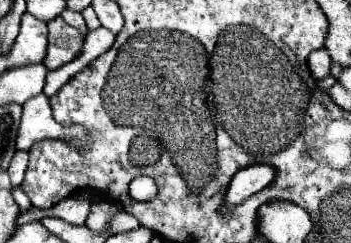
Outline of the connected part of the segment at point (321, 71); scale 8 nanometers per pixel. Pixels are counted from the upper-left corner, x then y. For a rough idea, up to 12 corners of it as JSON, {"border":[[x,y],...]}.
{"border":[[325,48],[311,52],[307,64],[315,80],[329,76],[331,56]]}

